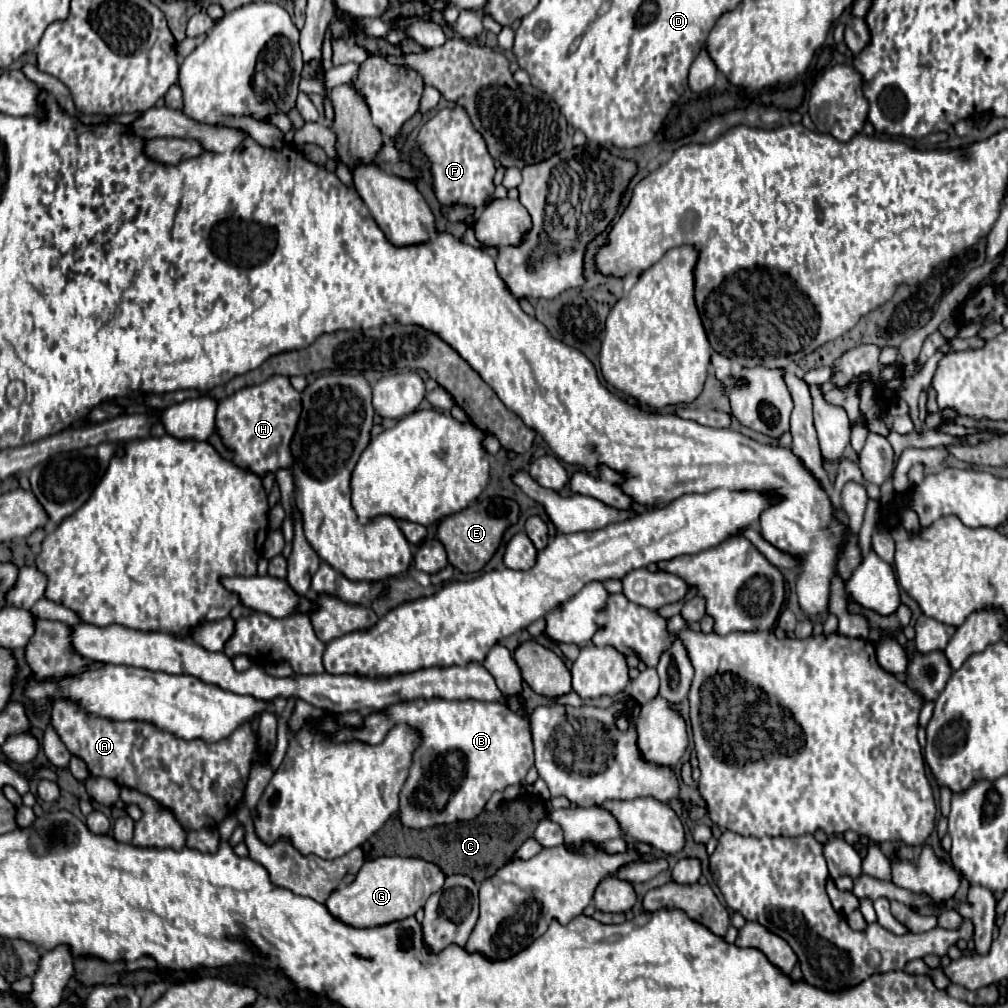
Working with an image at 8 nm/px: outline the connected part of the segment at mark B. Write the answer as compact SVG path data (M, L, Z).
M442 698L410 700L366 714L362 730L338 730L332 718L326 718L320 730L332 732L340 742L356 736L366 744L378 744L386 732L400 722L422 732L422 744L414 752L410 776L400 792L400 820L408 828L472 820L484 810L484 804L496 790L522 784L528 768L534 766L528 718L498 702L450 702Z

